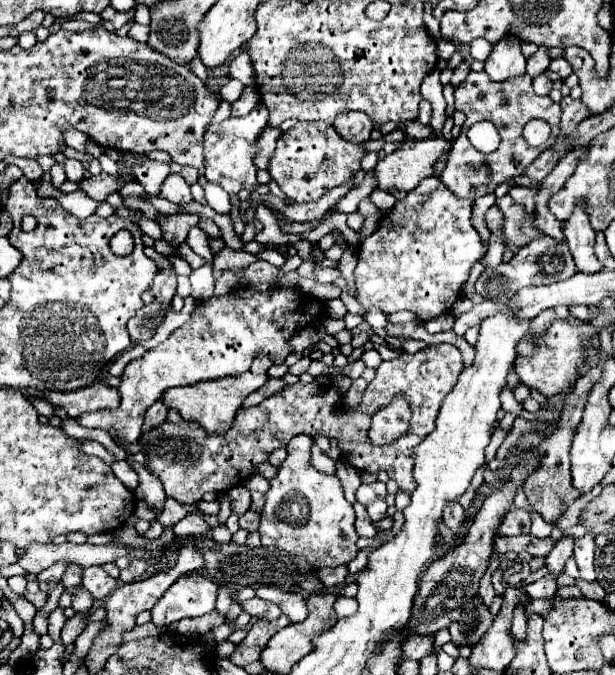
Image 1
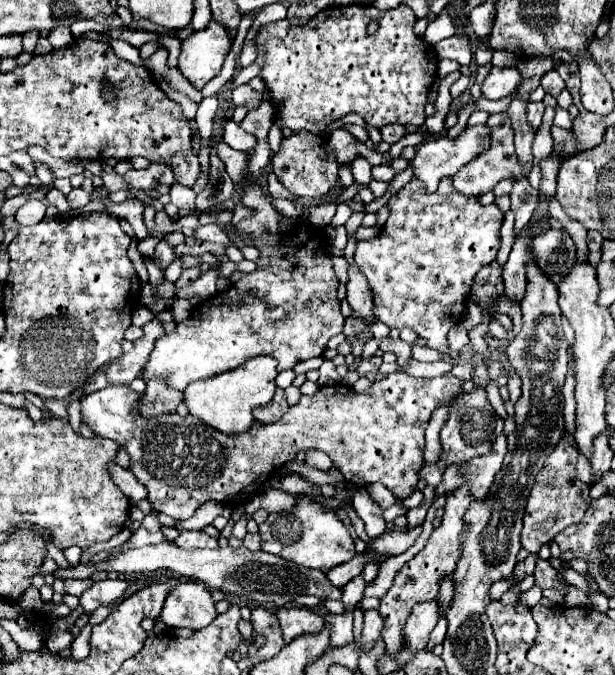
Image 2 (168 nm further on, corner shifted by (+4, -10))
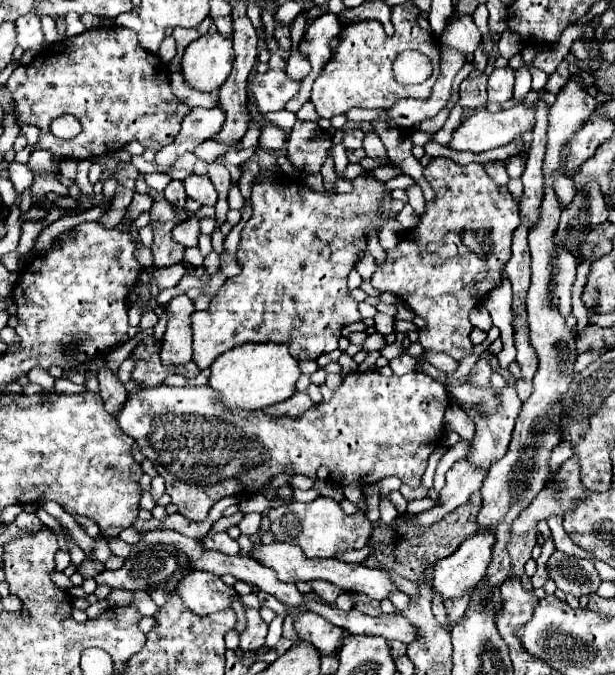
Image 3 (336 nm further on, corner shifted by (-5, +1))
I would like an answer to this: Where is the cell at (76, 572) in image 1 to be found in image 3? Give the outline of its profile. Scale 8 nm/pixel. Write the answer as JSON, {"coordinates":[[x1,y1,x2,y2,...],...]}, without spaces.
{"coordinates":[[86,559,86,561,78,567,78,573,80,573,84,579,88,579,88,577,96,577,96,575,100,575,102,571,104,571,104,565,98,563,96,559]]}

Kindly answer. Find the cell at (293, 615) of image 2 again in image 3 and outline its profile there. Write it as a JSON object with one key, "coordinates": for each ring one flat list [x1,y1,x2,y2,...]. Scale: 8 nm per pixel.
{"coordinates":[[300,611,294,617,294,629,300,639,312,641,320,653,334,653,338,649,338,639,342,637,342,629,320,617,318,613]]}

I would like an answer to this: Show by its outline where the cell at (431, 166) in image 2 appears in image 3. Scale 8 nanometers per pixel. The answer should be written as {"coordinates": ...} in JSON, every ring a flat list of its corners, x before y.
{"coordinates":[[516,105,512,109,500,109,498,113,492,113,488,109,476,109,470,117,466,117,454,131,452,139,448,143,448,149,454,151,470,151,470,153,480,153,480,151,490,151,502,145,508,145,514,141,518,135,534,127,534,107,528,109,524,105]]}

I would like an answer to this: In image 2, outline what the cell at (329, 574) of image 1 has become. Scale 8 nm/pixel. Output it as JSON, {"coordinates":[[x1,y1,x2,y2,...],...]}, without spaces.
{"coordinates":[[363,552,363,554,357,554,353,560,349,560,349,562,345,562,345,564,339,564,337,568,331,568,331,572,327,572,327,578,335,584,335,586,345,586,349,580,353,580,355,576,359,576,359,574,363,574,363,568,365,568,365,564,371,560,371,562,375,562,375,564,379,564,379,562,383,562,385,558,389,558,389,554,379,554,379,552]]}

